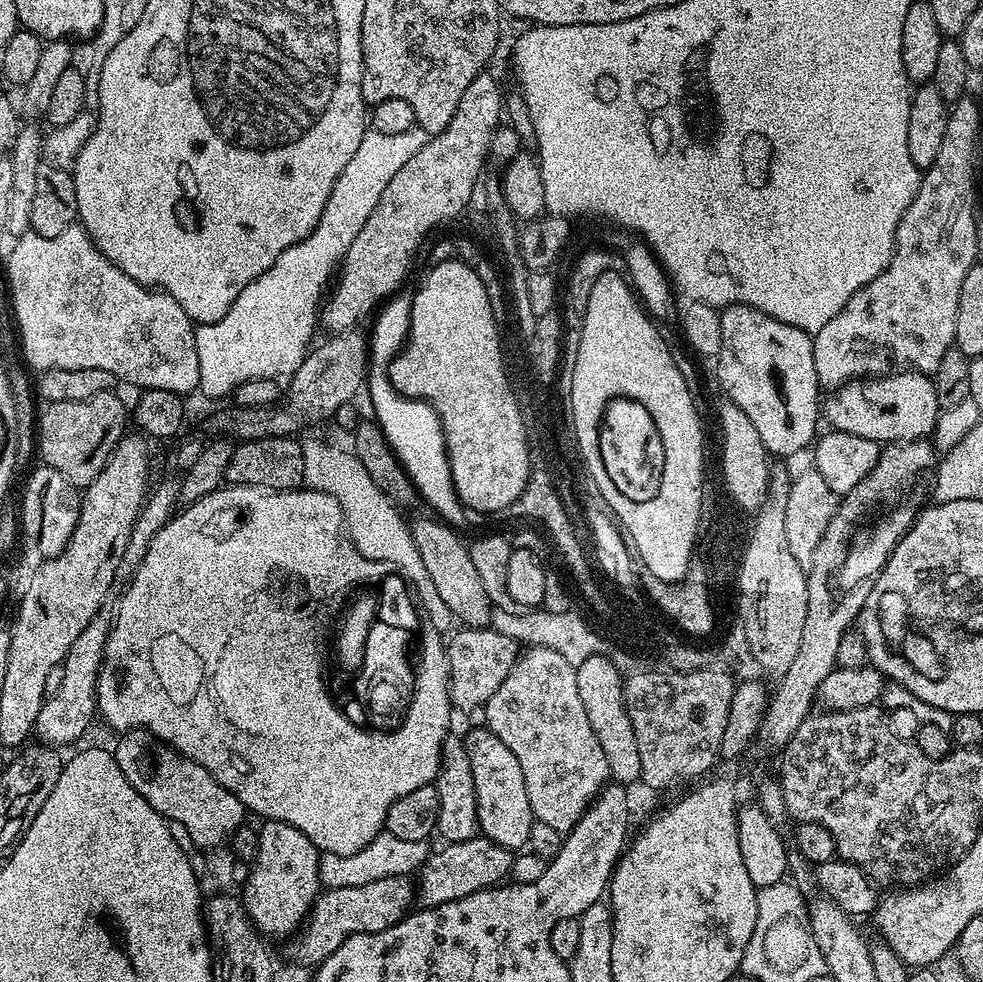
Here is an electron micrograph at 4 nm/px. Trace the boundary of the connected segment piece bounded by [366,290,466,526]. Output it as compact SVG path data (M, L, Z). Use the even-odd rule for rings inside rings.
M401 290L375 313L376 325L373 326L372 332L370 331L370 363L366 377L366 396L368 392L369 398L372 399L372 408L376 411L374 420L384 432L388 445L392 448L396 459L400 461L405 474L412 480L419 499L425 500L437 512L433 513L443 523L457 526L456 524L463 522L466 509L458 498L452 479L445 479L444 485L427 484L424 481L428 476L428 468L424 465L424 460L444 462L448 458L448 448L444 445L444 428L440 425L438 414L432 409L431 404L414 400L410 396L405 396L403 392L396 392L388 377L388 367L394 362L401 348L408 343L408 331L412 321L412 298L411 291Z

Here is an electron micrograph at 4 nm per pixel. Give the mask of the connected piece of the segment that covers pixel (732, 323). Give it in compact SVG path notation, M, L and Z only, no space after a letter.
M732 304L723 309L720 321L722 346L715 364L720 388L725 392L723 395L733 400L738 410L742 410L742 414L754 422L758 438L762 438L764 448L773 457L792 456L804 447L807 449L817 439L816 419L819 421L822 416L822 389L814 370L812 336L798 330L798 326L786 326L786 322L778 322L778 318L770 318L762 314L762 310L751 308L748 304Z

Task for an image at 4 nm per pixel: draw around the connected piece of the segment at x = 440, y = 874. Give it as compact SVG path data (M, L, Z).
M477 834L466 842L445 843L440 847L444 848L437 852L435 849L418 869L418 879L414 884L416 900L425 908L437 908L446 902L466 898L478 890L497 887L509 879L513 853L483 834Z

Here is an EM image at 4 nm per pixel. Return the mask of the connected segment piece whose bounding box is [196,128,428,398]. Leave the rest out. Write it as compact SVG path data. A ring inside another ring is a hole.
M419 128L394 135L371 130L364 134L354 158L347 163L332 187L322 218L312 233L282 250L274 266L270 266L270 270L250 282L250 286L234 298L234 306L226 310L221 320L196 328L199 395L228 398L233 395L233 389L242 383L252 379L288 378L298 370L298 366L302 366L313 343L312 331L318 328L318 309L333 279L334 269L343 261L350 242L373 213L394 174L421 149L427 139L427 133Z

